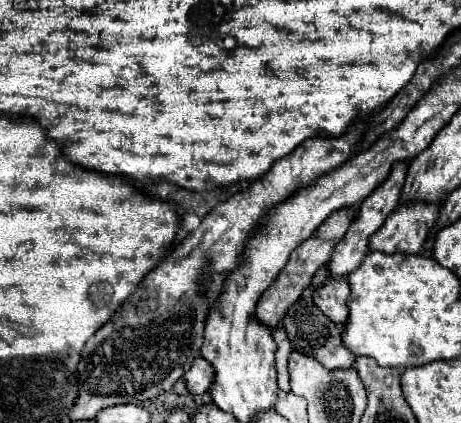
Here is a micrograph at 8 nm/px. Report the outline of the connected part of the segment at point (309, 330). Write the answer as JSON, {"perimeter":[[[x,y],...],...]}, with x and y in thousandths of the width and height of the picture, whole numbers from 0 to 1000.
{"perimeter":[[[653,704],[618,738],[605,775],[618,775],[631,818],[666,842],[679,842],[683,851],[692,851],[705,870],[714,875],[731,875],[731,870],[761,870],[770,856],[770,842],[744,823],[740,813],[740,771],[722,766],[683,719],[666,719]]]}

